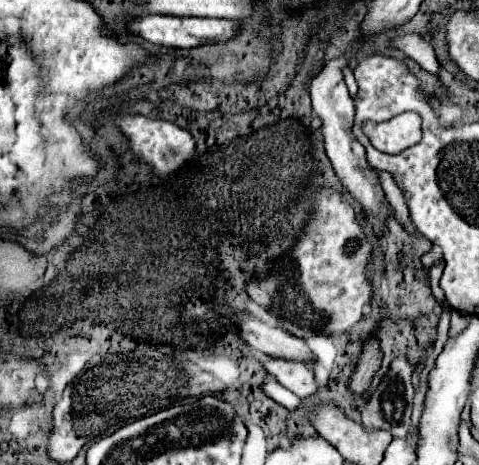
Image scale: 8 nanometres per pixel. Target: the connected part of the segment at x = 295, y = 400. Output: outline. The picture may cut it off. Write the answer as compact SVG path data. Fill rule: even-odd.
M269 377L265 383L263 383L263 391L265 391L265 395L267 397L271 397L273 401L277 401L279 405L283 405L283 407L287 407L287 409L295 409L299 403L301 403L301 399L297 397L297 395L293 395L291 391L287 391L283 385L279 385L273 377Z

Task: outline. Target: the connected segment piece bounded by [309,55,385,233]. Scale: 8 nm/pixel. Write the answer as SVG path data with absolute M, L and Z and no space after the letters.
M341 55L335 61L329 61L323 71L311 81L311 105L313 105L313 113L321 119L321 133L323 133L323 143L325 143L325 153L337 173L337 177L341 179L343 187L365 207L365 217L373 223L379 223L377 233L381 233L383 229L383 217L385 217L385 209L383 209L383 191L379 187L379 179L375 169L371 169L365 163L365 149L353 139L349 127L353 125L353 101L351 95L347 93L347 87L343 83L343 75L341 69L345 65L349 65L353 55Z

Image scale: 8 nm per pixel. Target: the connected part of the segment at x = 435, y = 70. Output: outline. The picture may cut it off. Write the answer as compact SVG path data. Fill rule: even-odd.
M405 33L405 35L393 37L391 39L391 47L403 51L407 57L417 61L427 73L431 73L431 75L439 75L441 73L441 67L439 67L437 59L435 59L433 47L423 37L419 37L417 33Z

